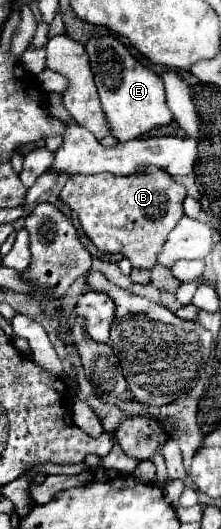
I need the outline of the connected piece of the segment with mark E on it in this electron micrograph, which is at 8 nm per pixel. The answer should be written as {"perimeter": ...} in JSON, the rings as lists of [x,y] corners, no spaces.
{"perimeter":[[[93,37],[85,45],[85,49],[91,59],[91,69],[107,125],[117,141],[141,137],[153,127],[169,125],[173,121],[173,115],[165,101],[165,85],[161,85],[161,77],[143,67],[125,45],[121,45],[113,37]]]}

